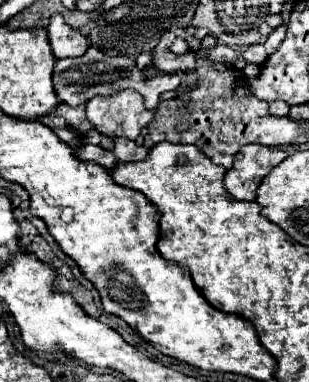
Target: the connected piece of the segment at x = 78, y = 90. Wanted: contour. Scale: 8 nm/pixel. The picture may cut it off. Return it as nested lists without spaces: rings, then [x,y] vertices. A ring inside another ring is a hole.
[[[97,46],[89,48],[81,58],[57,60],[55,72],[53,72],[53,82],[55,82],[55,92],[57,92],[59,100],[69,106],[85,104],[95,96],[111,96],[111,94],[121,92],[125,88],[143,90],[145,86],[151,84],[151,82],[145,82],[145,76],[137,66],[127,64],[125,58],[121,58],[121,56],[111,58],[103,50],[99,50]]]

